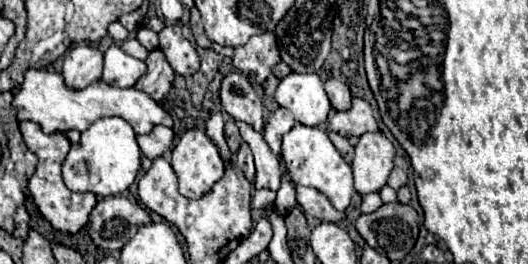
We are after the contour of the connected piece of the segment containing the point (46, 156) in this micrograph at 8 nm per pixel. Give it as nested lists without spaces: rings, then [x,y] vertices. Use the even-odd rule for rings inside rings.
[[[23,120],[19,122],[21,126],[21,134],[23,134],[23,140],[27,144],[27,148],[39,158],[39,164],[37,164],[37,170],[35,174],[31,176],[29,180],[29,192],[33,194],[33,200],[39,208],[39,212],[45,216],[45,220],[51,222],[51,226],[59,232],[69,232],[69,234],[75,234],[79,232],[87,220],[89,220],[89,214],[91,214],[91,208],[97,204],[97,196],[91,194],[91,192],[71,192],[65,184],[63,184],[63,178],[61,178],[61,164],[69,152],[69,140],[65,134],[61,132],[55,132],[55,134],[45,134],[39,124],[35,122],[29,122],[29,120]]]

